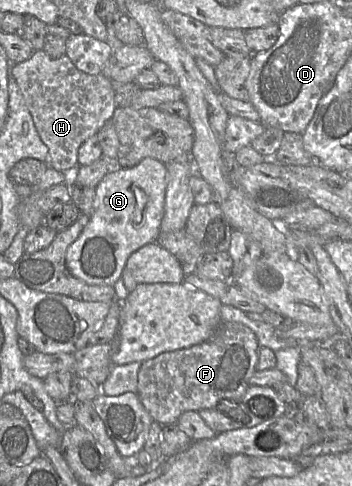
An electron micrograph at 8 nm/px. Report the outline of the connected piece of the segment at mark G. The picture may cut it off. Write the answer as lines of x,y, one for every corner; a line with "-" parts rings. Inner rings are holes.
144,158
129,168
112,167
96,186
90,221
66,252
69,272
87,284
113,287
130,255
156,242
165,213
166,186
166,166
156,159

